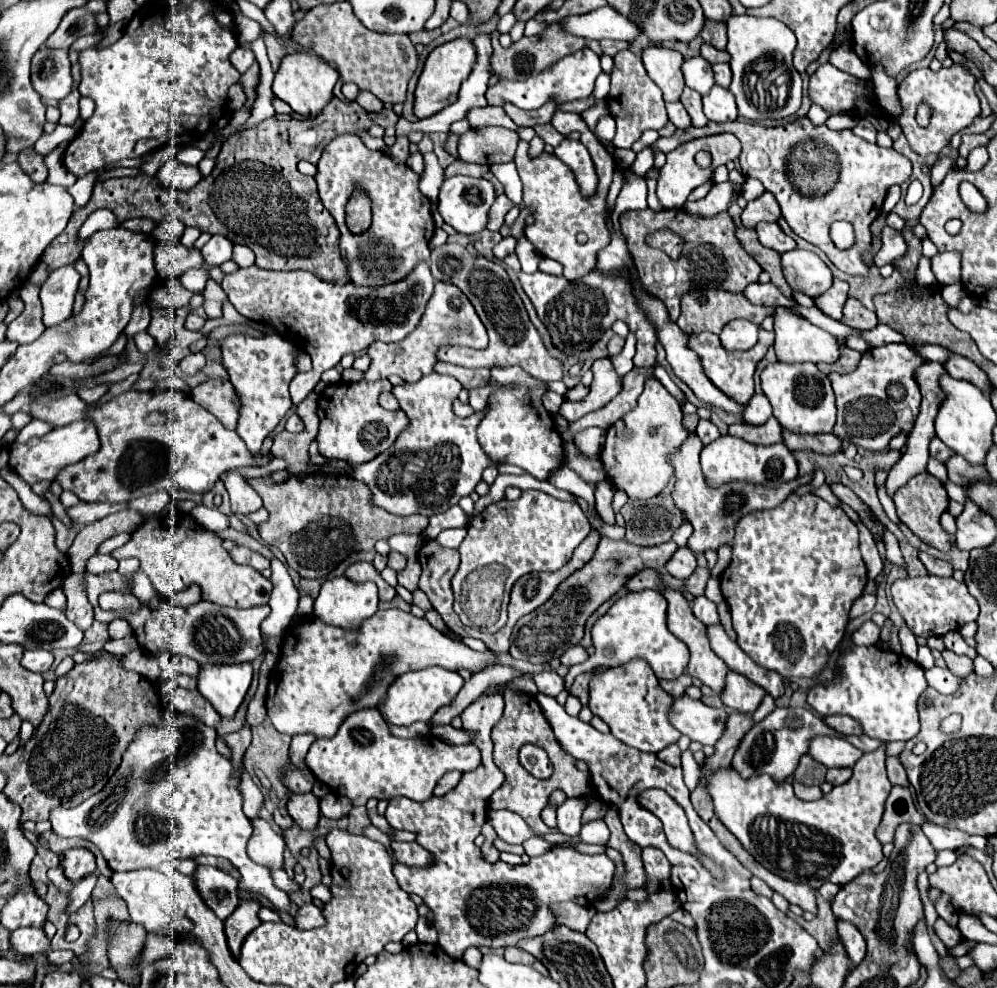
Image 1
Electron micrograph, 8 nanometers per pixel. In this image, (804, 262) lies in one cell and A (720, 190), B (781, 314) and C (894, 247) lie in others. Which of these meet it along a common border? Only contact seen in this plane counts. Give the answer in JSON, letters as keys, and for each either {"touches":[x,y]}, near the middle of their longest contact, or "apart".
{"A":"apart","B":"apart","C":"apart"}

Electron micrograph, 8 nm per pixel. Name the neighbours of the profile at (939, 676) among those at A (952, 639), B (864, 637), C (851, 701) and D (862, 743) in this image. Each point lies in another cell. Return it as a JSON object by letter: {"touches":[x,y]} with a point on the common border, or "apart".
{"A":"apart","B":"apart","C":{"touches":[926,678]},"D":"apart"}

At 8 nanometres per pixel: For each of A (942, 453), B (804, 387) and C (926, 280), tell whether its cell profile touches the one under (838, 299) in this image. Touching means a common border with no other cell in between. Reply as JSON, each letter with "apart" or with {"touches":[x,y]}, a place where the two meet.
{"A":"apart","B":"apart","C":"apart"}

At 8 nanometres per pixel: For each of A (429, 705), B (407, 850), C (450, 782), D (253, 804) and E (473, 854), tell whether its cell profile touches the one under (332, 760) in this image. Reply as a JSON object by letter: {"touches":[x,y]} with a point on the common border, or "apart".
{"A":{"touches":[382,717]},"B":"apart","C":{"touches":[442,776]},"D":"apart","E":{"touches":[411,798]}}

